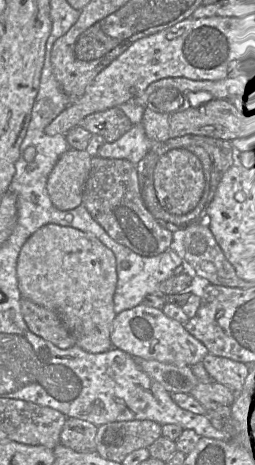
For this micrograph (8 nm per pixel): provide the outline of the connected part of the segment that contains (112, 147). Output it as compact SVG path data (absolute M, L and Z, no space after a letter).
M142 124L132 128L114 142L105 142L98 150L101 158L125 159L137 165L153 146Z

